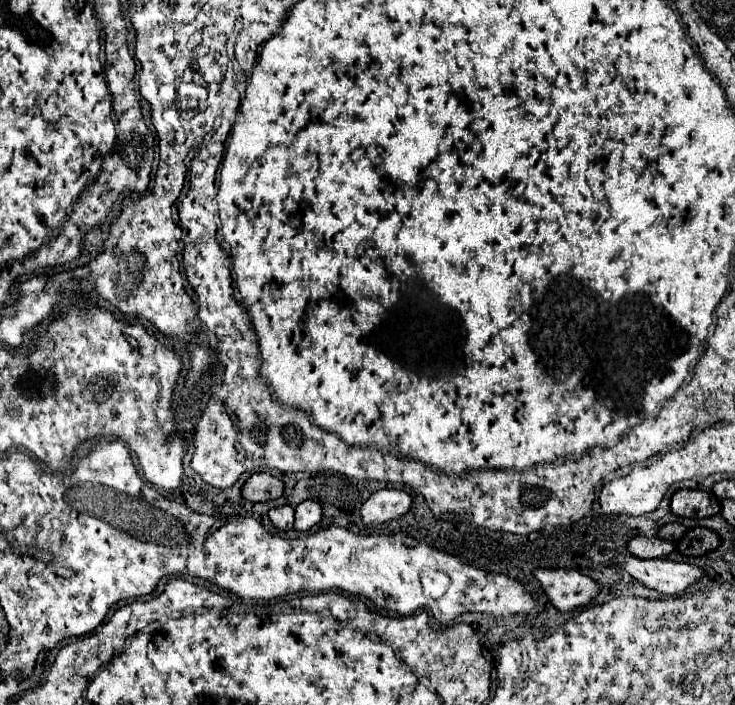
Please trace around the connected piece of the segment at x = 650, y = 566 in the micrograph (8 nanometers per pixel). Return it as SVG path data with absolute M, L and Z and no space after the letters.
M631 554L619 560L619 566L627 570L635 580L661 594L681 594L689 584L701 578L703 570L685 562L671 562L665 558L639 560Z

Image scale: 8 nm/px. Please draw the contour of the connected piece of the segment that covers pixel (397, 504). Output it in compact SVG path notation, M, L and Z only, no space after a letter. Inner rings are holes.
M379 490L369 496L361 506L361 518L365 524L387 522L403 516L411 508L411 496L403 490Z

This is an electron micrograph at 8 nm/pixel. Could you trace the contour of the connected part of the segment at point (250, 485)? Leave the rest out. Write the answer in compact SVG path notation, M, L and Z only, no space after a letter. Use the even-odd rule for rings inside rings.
M265 472L253 474L241 490L241 496L249 502L269 502L279 498L281 494L283 494L283 482Z

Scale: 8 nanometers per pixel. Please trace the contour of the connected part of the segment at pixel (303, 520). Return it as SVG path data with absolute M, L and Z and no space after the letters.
M305 500L295 508L295 530L305 532L321 520L321 506L313 500Z

